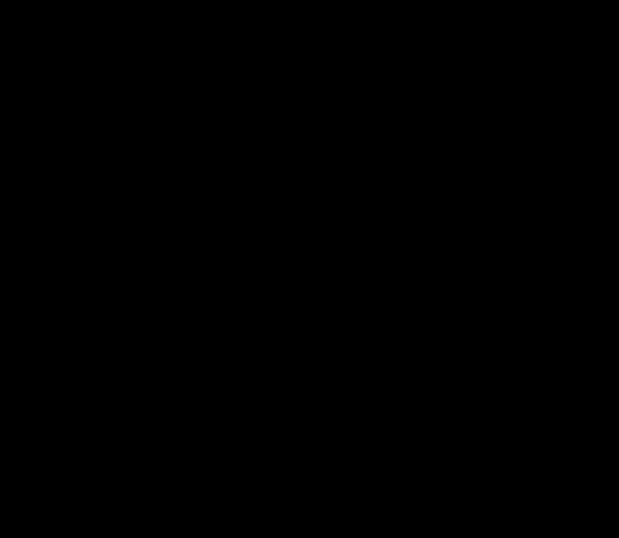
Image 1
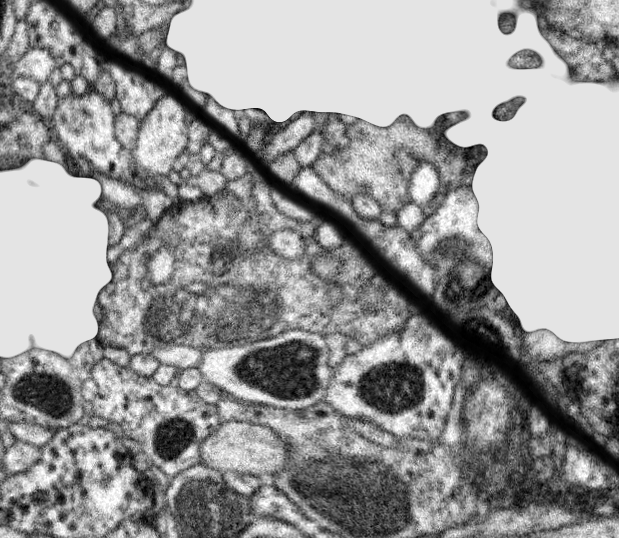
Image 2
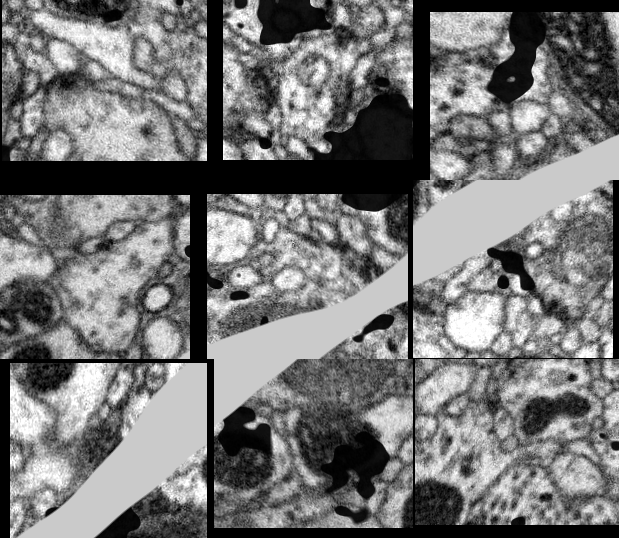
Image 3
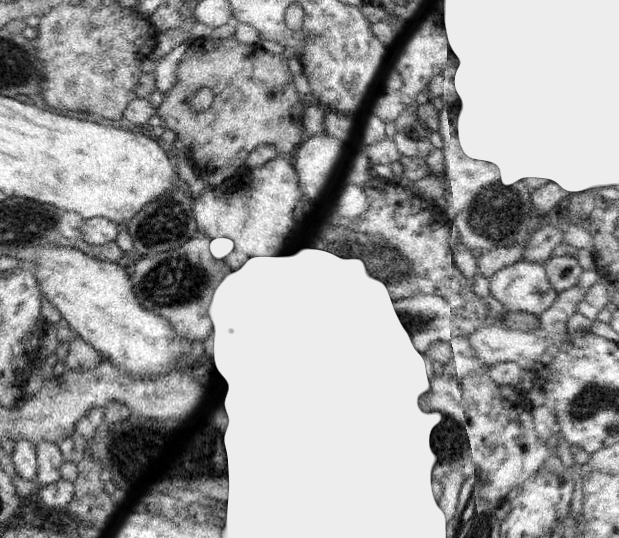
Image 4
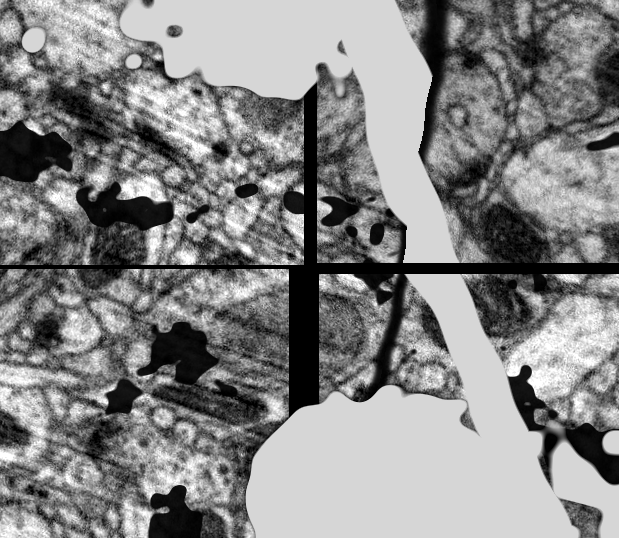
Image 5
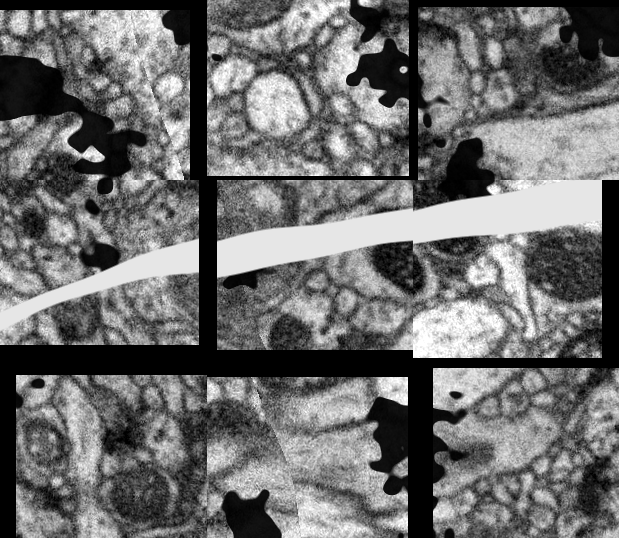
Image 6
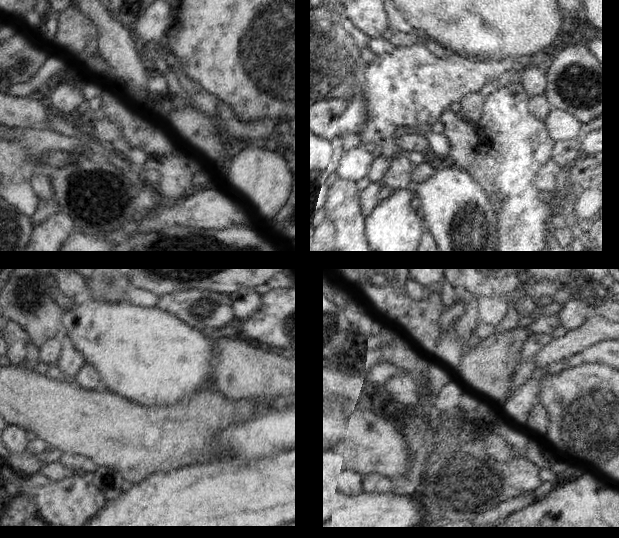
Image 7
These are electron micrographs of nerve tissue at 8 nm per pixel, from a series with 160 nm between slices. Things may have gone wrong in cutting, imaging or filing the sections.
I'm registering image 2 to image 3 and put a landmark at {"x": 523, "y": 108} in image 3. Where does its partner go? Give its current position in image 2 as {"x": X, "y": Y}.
{"x": 48, "y": 57}

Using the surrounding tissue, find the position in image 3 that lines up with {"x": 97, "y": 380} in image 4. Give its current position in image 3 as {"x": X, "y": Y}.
{"x": 18, "y": 475}

